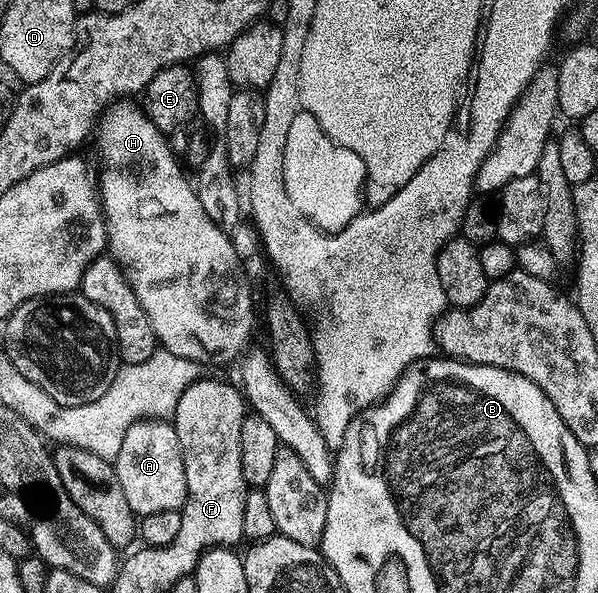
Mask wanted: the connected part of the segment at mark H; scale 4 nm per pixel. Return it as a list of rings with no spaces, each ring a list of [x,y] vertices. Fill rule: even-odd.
[[[119,104],[100,119],[99,134],[101,130],[101,166],[99,165],[99,189],[101,191],[101,208],[105,211],[105,237],[107,239],[107,250],[113,259],[121,265],[121,271],[125,273],[125,278],[131,284],[143,312],[147,312],[147,320],[151,320],[151,328],[155,328],[155,336],[158,343],[170,354],[177,358],[186,358],[194,364],[201,362],[205,366],[221,366],[224,362],[233,362],[246,353],[245,349],[249,346],[249,341],[253,338],[253,329],[257,326],[257,306],[253,303],[253,294],[249,291],[251,279],[245,273],[242,260],[236,255],[228,233],[203,212],[203,204],[199,204],[199,196],[194,183],[185,179],[186,171],[181,169],[178,159],[169,146],[166,135],[161,133],[159,128],[151,124],[144,111],[133,104]]]

